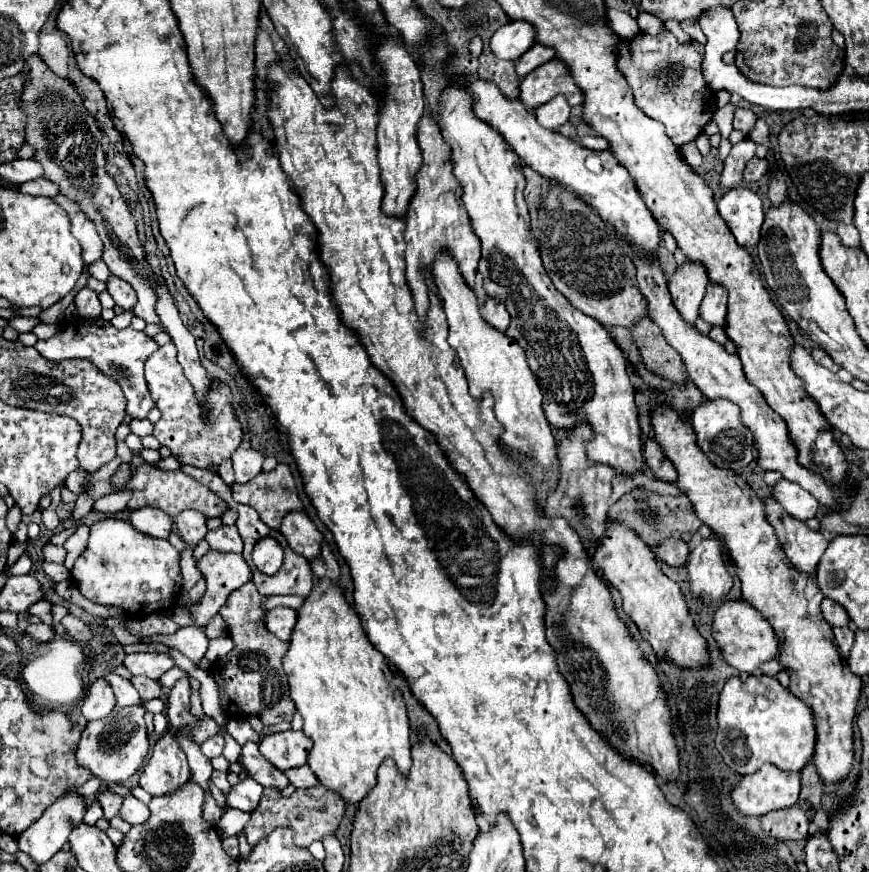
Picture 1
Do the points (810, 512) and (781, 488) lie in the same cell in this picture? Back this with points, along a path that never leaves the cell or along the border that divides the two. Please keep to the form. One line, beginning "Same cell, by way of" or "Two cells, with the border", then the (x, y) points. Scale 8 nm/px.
Same cell, by way of (793, 502)

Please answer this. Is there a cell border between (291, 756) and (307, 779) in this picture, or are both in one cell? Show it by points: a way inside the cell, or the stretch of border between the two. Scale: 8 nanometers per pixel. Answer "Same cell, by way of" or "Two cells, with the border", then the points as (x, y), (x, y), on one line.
Two cells, with the border (283, 772), (291, 768), (298, 768), (299, 766), (306, 765)

